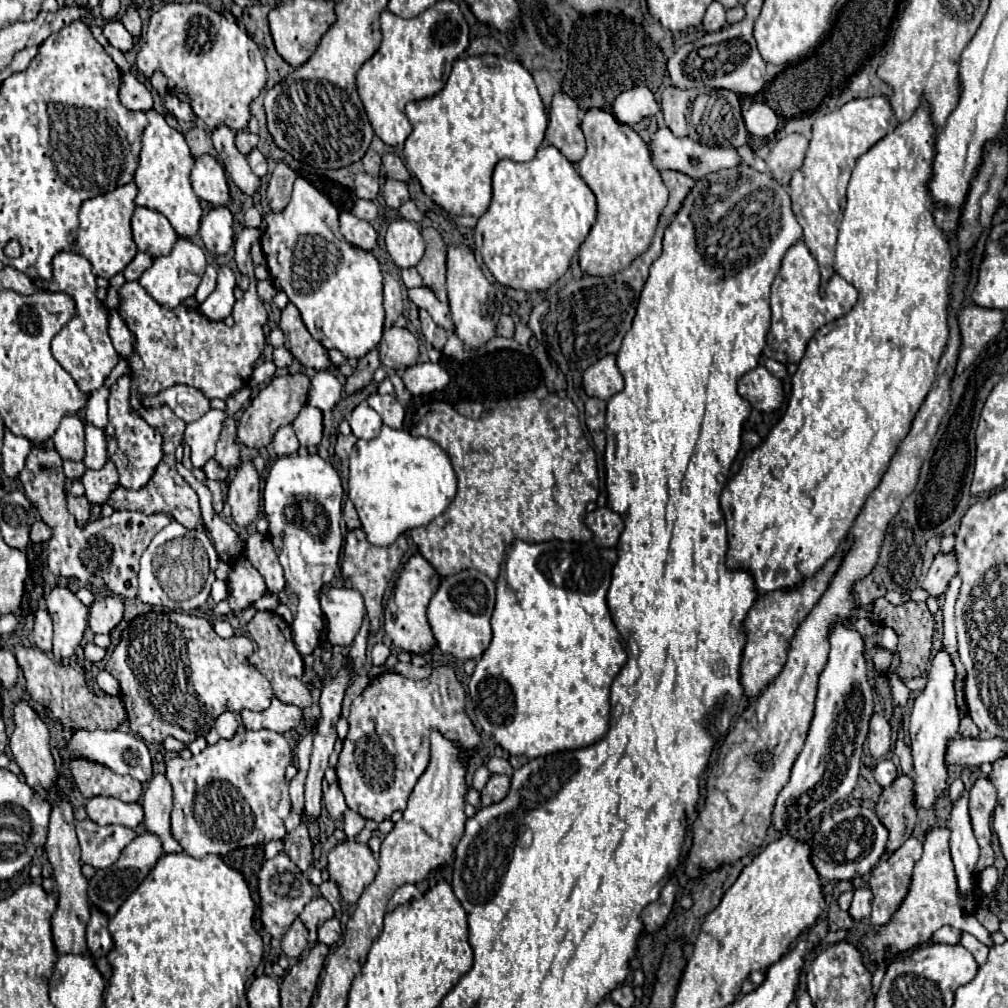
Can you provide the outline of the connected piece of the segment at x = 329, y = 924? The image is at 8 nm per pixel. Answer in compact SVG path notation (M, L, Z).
M328 919L320 929L318 929L318 943L324 943L324 945L336 945L338 939L342 935L342 929L340 929L340 923L338 919Z

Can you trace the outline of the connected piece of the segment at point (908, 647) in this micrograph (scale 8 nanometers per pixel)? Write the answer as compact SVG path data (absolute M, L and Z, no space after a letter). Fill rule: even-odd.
M884 597L876 599L874 607L872 607L874 615L884 621L884 625L892 627L898 633L898 653L902 657L902 665L900 665L900 675L924 675L926 667L930 663L932 657L932 633L934 633L934 617L928 611L926 603L922 601L906 601L902 605L892 605L888 603Z

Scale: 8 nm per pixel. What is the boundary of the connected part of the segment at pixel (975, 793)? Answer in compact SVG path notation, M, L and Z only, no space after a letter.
M986 777L976 779L976 783L970 789L968 799L970 799L968 809L970 809L970 817L972 817L972 831L980 845L980 861L976 867L976 873L978 873L994 863L994 853L990 847L990 835L992 835L990 819L992 819L992 813L996 807L996 789L990 783L990 779L986 779Z

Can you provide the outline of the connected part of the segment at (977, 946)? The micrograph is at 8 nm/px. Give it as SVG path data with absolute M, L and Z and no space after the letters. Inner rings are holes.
M960 931L960 943L974 955L976 963L982 965L986 961L986 955L988 955L988 947L984 943L980 943L974 935L966 933L966 931Z

